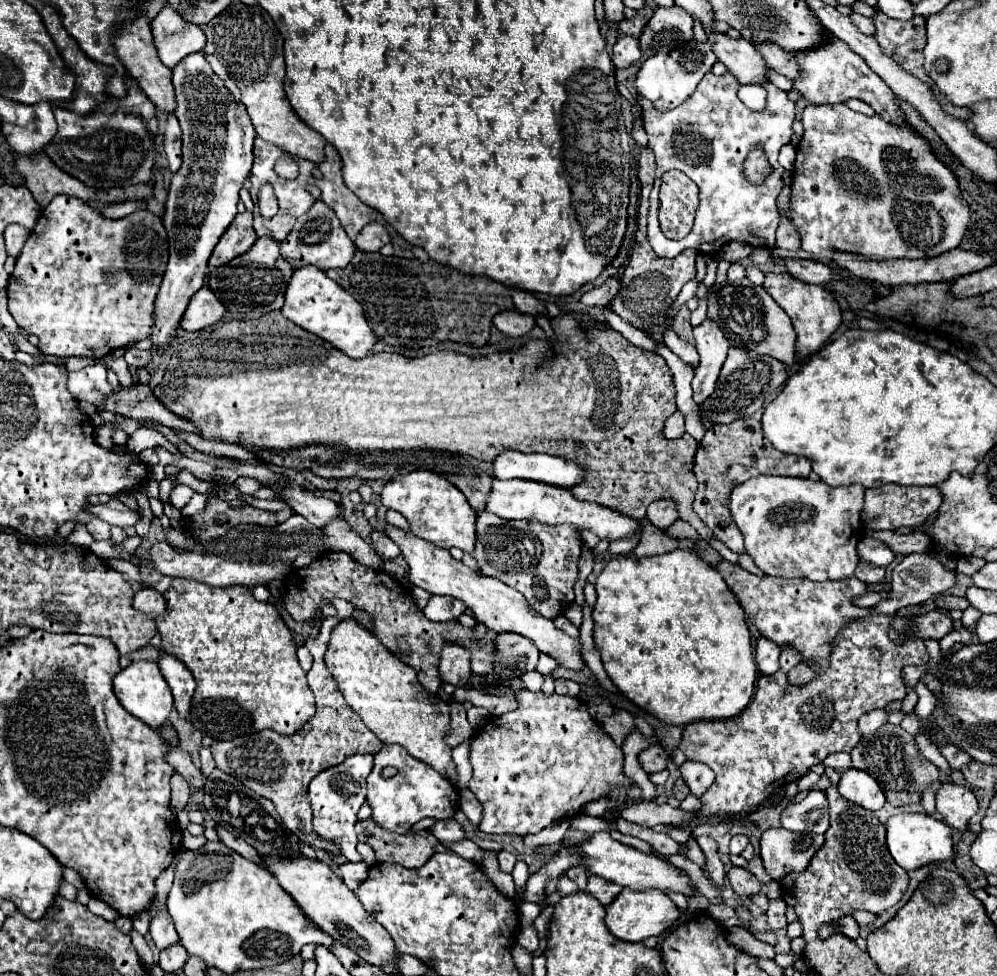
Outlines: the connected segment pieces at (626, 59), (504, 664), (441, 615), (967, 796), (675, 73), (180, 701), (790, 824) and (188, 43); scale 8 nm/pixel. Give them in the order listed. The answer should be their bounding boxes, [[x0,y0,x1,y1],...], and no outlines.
[[612,37,640,69],[480,633,538,693],[424,595,466,621],[936,785,978,831],[634,39,716,111],[158,653,196,717],[782,789,828,833],[150,27,206,69]]

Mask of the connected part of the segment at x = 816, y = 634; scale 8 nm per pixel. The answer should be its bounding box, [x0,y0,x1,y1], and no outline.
[716,561,870,667]

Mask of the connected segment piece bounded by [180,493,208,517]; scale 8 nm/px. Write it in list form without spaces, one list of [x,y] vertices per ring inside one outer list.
[[[195,493],[189,503],[183,507],[180,512],[182,516],[191,516],[200,513],[206,506],[208,496],[200,493]]]

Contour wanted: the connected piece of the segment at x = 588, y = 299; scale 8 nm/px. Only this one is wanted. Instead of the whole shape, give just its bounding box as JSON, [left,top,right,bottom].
[582,279,620,309]

